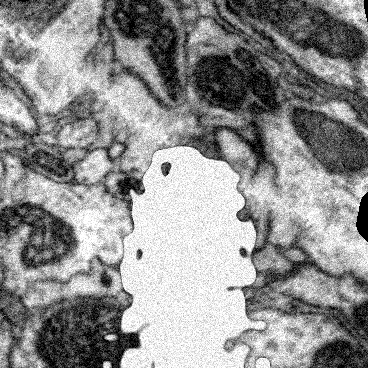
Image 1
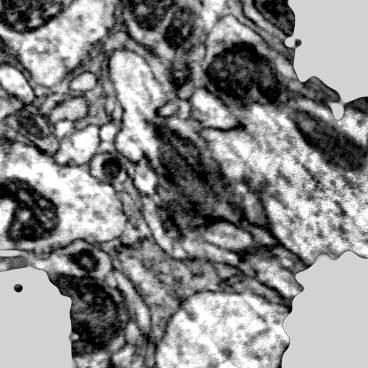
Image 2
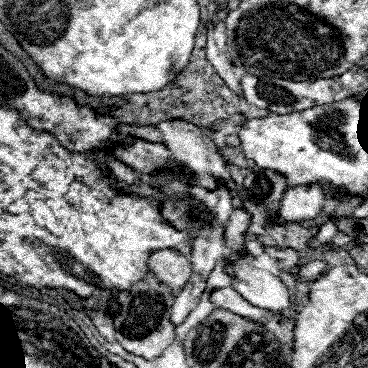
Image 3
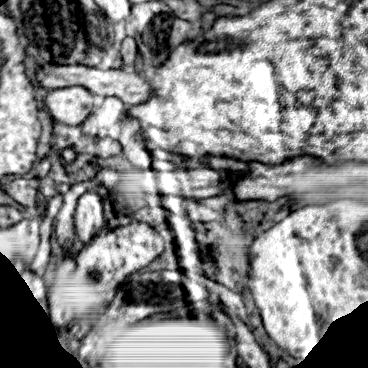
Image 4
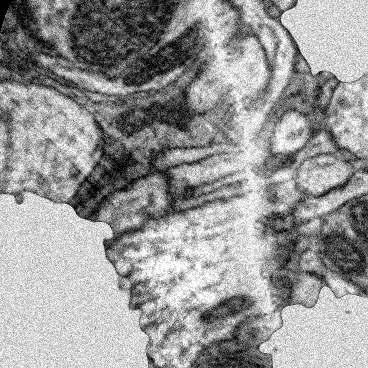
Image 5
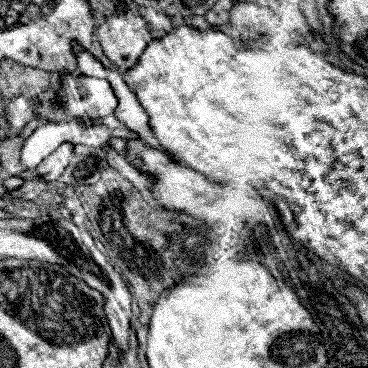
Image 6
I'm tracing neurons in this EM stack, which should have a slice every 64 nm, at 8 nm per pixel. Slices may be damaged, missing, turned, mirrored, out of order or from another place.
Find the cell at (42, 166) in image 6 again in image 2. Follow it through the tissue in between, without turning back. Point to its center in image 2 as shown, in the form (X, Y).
(78, 148)

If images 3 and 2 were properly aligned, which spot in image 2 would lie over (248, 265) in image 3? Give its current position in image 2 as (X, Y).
(132, 92)

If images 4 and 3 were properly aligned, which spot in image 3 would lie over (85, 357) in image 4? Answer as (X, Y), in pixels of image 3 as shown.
(365, 81)

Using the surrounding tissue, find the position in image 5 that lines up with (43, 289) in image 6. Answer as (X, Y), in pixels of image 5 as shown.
(140, 16)

